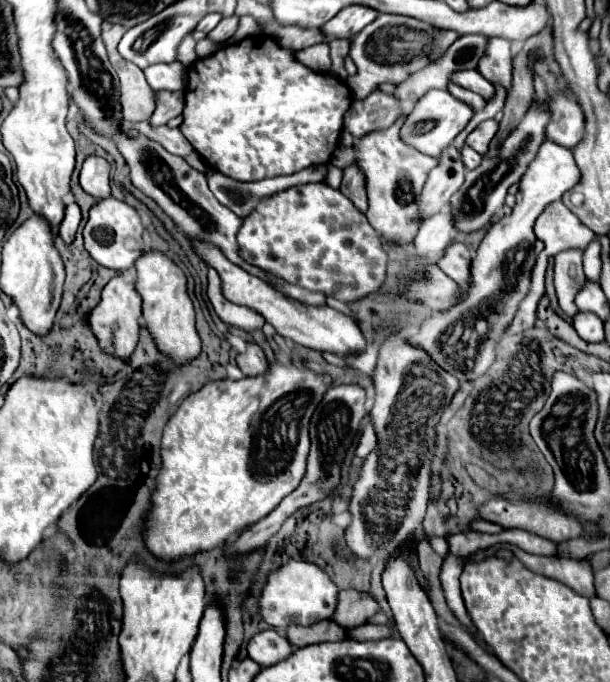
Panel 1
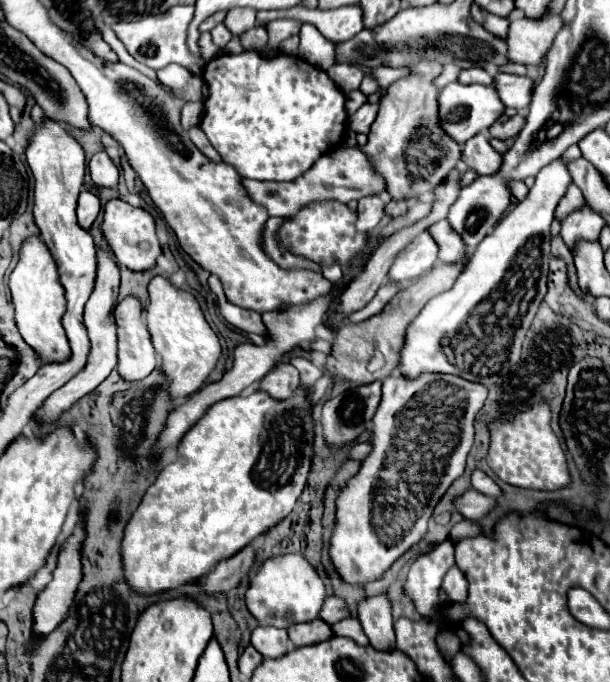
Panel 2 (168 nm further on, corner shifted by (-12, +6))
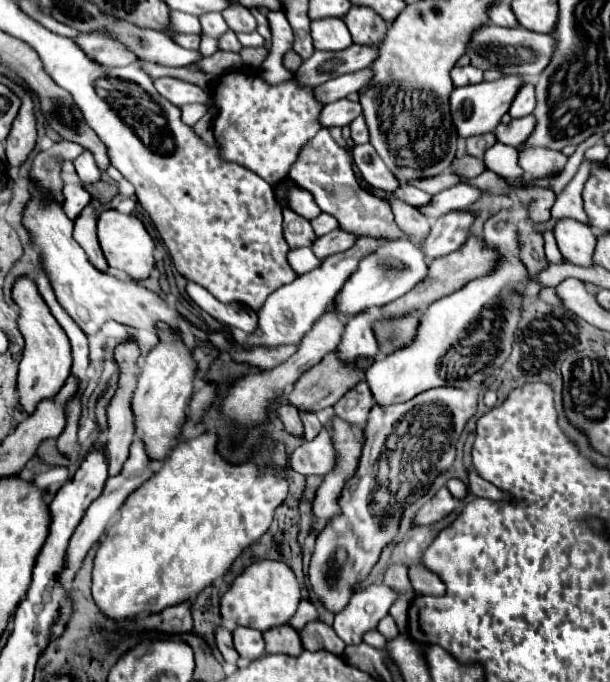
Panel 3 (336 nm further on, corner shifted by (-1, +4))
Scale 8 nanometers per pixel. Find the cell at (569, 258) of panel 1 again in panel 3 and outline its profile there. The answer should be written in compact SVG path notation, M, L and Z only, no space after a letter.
M583 160L577 174L573 176L573 180L563 188L563 192L557 196L557 202L555 206L551 208L551 216L553 218L575 218L579 222L587 222L587 216L585 216L585 210L583 210L583 186L587 182L591 174L591 162Z

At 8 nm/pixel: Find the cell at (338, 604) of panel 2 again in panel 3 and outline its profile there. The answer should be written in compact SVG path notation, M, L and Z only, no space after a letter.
M301 600L297 612L293 614L293 618L291 618L287 624L293 626L295 630L301 630L301 628L303 628L307 622L311 622L311 620L317 620L317 610L315 610L315 606L313 606L309 600Z

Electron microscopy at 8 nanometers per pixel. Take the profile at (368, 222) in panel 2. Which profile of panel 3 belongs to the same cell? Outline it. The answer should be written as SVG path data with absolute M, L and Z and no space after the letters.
M333 230L321 238L317 238L311 246L313 254L319 258L319 260L325 260L327 256L333 256L333 254L339 254L339 252L345 252L349 250L353 244L355 244L355 236L353 234L347 234L345 230Z

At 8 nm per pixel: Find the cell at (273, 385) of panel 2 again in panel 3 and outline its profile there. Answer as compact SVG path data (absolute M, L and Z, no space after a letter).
M287 404L279 406L279 418L289 434L303 438L303 422L299 418L299 412L293 406L287 406Z

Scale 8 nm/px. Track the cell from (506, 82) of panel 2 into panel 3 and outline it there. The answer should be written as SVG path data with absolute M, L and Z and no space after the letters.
M525 84L519 92L517 92L517 96L515 96L515 100L513 100L513 104L511 104L511 110L509 110L509 114L511 114L511 118L523 118L523 116L529 116L533 110L535 110L535 88L533 88L533 84Z

